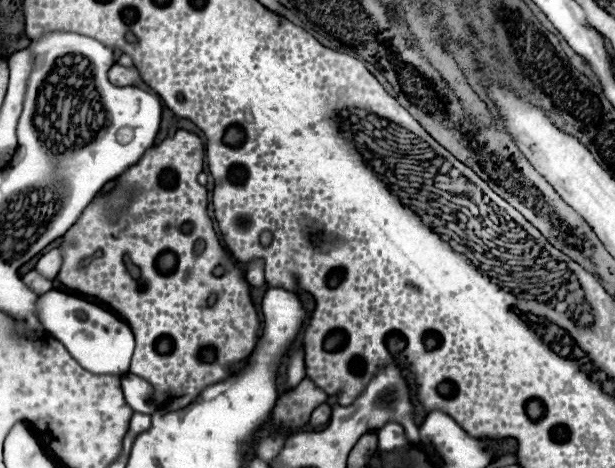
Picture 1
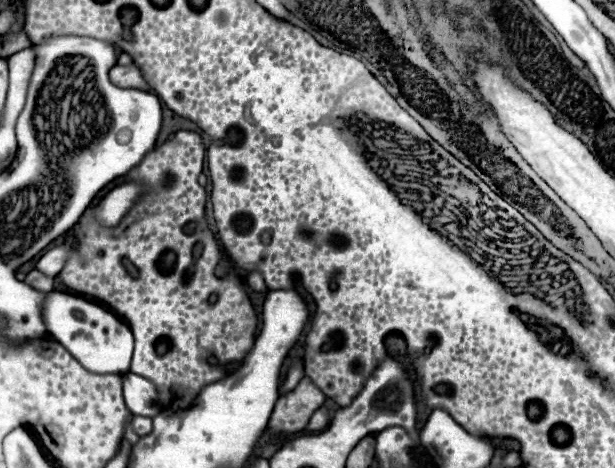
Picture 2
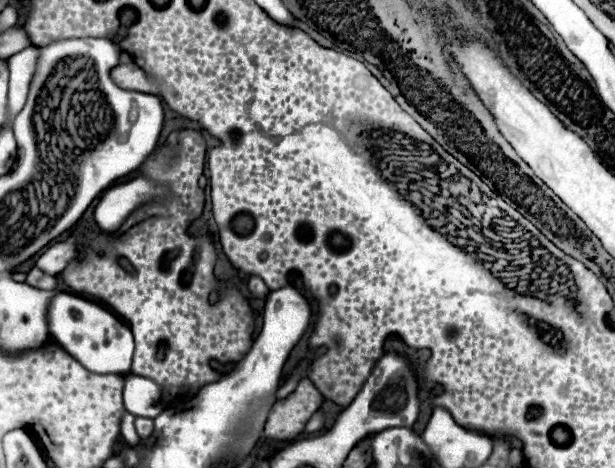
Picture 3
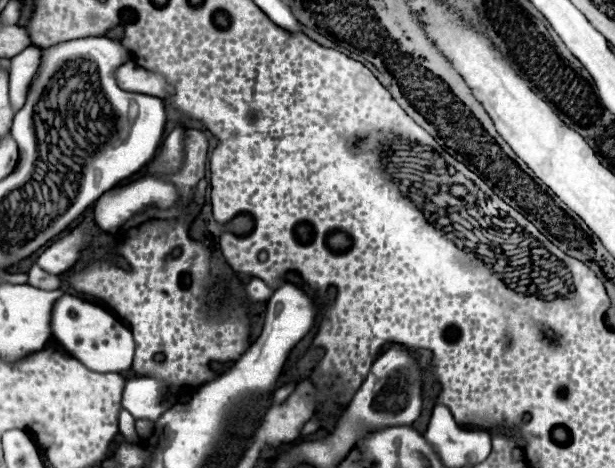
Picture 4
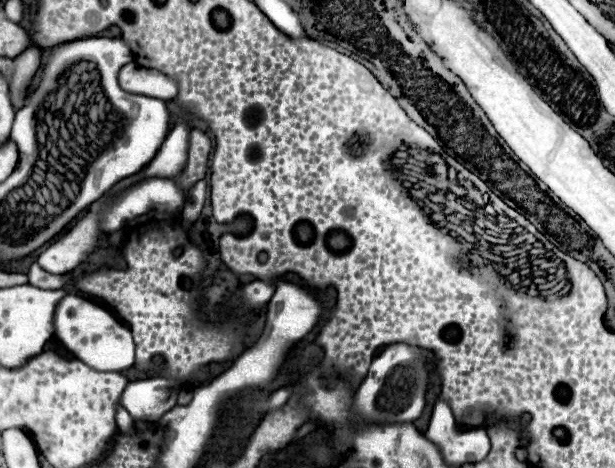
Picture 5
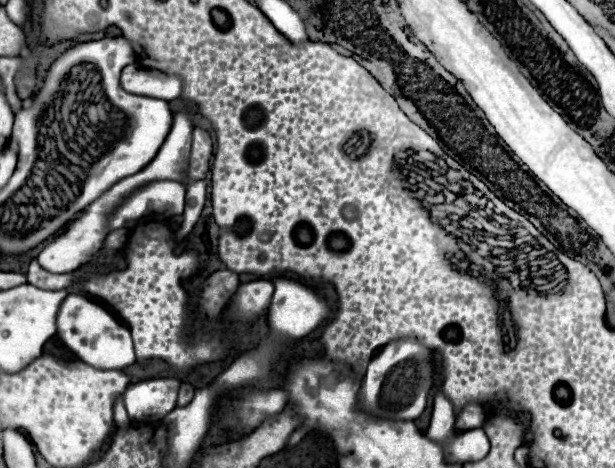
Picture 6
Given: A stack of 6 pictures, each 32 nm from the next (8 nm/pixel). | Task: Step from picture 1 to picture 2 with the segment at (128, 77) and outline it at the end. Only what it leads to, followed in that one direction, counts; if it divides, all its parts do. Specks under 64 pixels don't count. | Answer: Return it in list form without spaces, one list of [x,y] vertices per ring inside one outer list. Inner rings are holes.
[[[134,64],[114,66],[114,68],[110,70],[110,80],[112,80],[116,86],[122,86],[122,88],[136,88],[136,90],[154,92],[154,88],[144,80],[142,72],[140,72]]]

